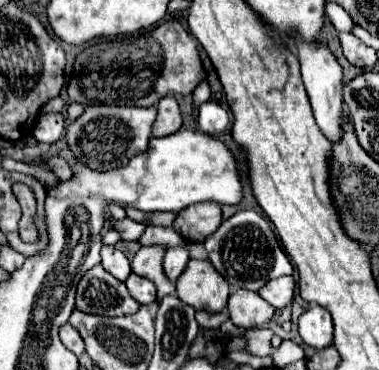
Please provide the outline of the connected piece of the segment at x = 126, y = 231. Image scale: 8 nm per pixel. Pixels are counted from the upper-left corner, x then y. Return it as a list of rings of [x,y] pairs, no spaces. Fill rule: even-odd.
[[[112,218],[112,220],[110,220],[110,226],[116,228],[116,230],[120,230],[122,240],[128,240],[128,242],[140,238],[140,234],[144,232],[144,224],[138,224],[138,222],[130,220],[130,218],[124,218],[124,220]]]

